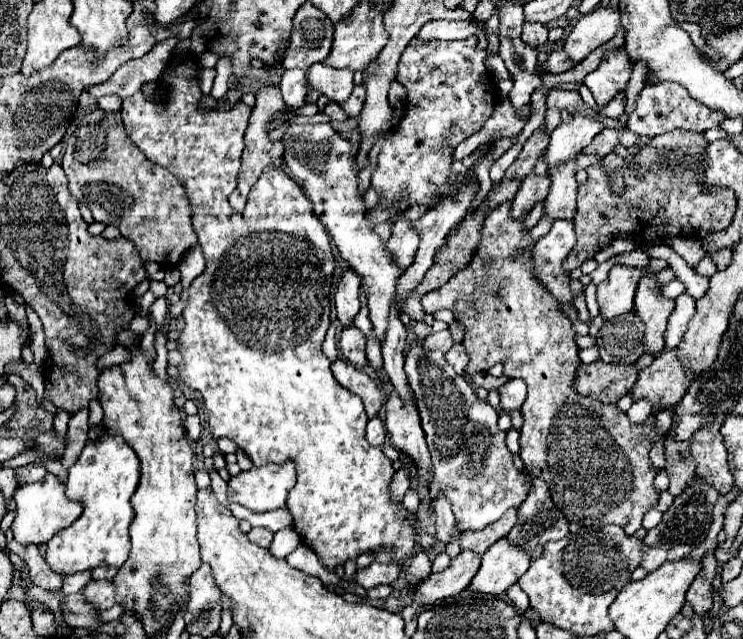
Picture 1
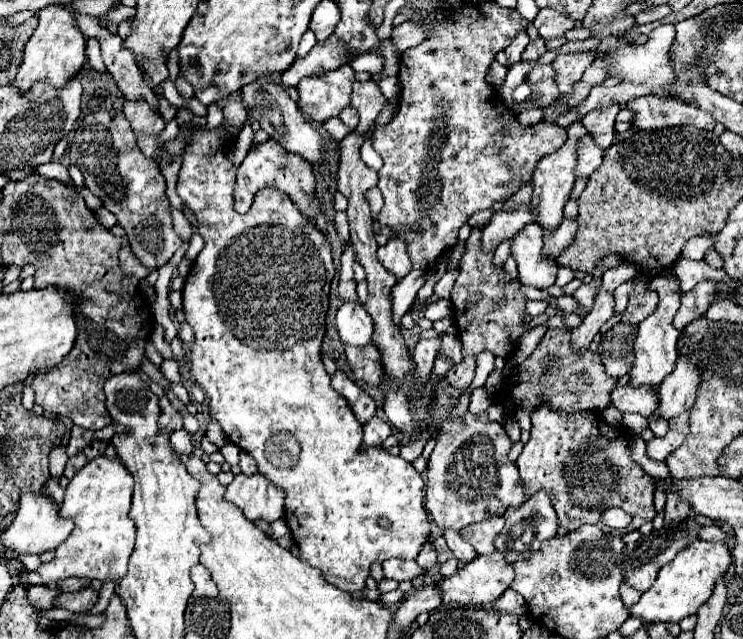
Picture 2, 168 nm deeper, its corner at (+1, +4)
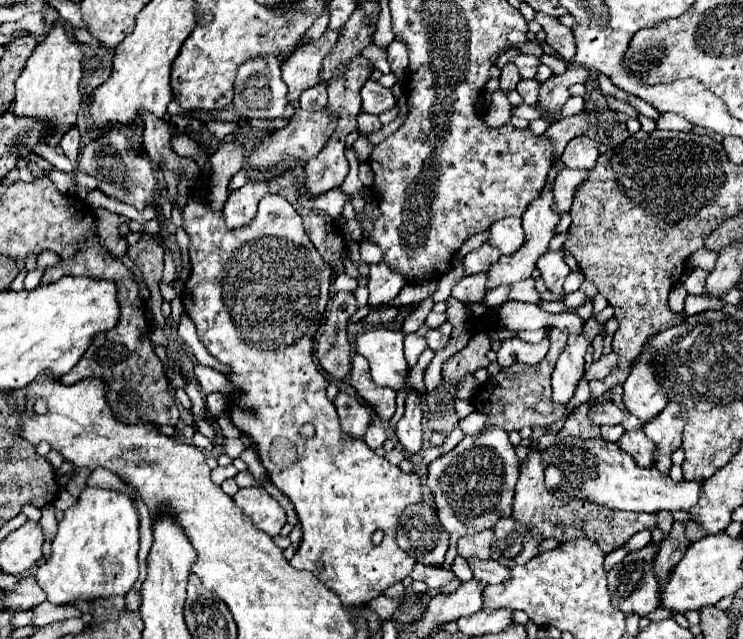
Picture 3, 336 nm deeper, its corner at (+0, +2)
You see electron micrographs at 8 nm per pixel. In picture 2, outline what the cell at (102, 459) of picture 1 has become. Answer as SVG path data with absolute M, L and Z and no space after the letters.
M99 455L95 461L89 461L71 481L65 491L65 501L59 509L59 515L65 519L73 519L75 529L71 535L55 549L55 559L51 563L41 563L37 573L41 575L43 583L57 583L67 577L83 577L83 579L99 579L99 581L119 581L127 575L129 557L133 553L135 545L135 523L129 517L131 509L131 495L133 495L133 477L121 463L121 459L107 459L105 455Z

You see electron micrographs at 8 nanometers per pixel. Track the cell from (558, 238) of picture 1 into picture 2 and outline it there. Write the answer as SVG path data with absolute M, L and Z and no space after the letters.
M529 223L511 239L511 257L519 265L519 279L523 285L547 289L555 283L557 263L541 255L543 235L537 223Z

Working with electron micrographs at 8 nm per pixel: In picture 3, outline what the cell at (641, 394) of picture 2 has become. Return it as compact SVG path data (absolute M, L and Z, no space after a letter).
M604 401L604 403L598 403L590 409L588 417L592 419L594 425L618 425L624 421L626 417L626 411L620 409L614 401Z

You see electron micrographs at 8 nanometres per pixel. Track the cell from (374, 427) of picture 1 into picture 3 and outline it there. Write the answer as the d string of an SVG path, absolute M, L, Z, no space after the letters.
M372 423L372 425L368 427L366 435L364 435L364 443L366 443L370 449L378 449L378 447L382 447L384 441L386 441L386 431L384 431L384 427Z

